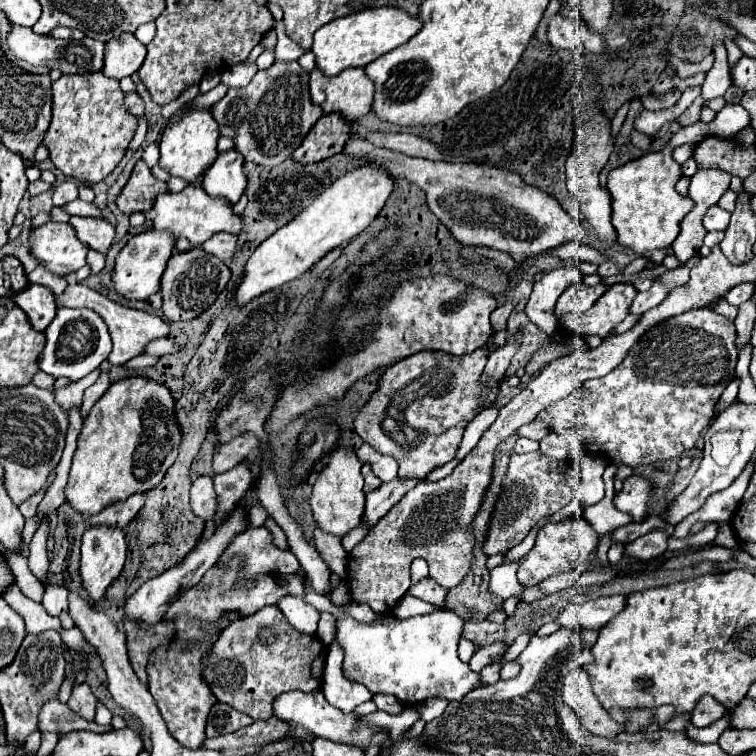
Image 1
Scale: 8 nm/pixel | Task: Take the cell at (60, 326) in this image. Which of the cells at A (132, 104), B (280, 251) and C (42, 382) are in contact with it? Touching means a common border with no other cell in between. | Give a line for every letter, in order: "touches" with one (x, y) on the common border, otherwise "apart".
A: apart
B: apart
C: touches (47, 373)

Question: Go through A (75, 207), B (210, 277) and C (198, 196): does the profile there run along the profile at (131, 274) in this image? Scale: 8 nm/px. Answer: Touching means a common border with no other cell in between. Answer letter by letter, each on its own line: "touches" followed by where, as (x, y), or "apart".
A: apart
B: touches (163, 271)
C: touches (165, 232)

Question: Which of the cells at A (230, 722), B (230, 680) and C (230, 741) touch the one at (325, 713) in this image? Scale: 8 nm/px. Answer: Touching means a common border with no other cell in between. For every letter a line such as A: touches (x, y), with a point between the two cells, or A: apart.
A: apart
B: touches (289, 691)
C: touches (279, 719)

